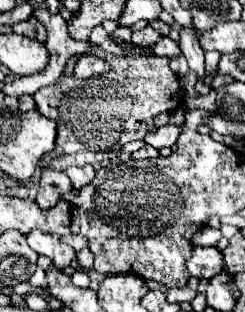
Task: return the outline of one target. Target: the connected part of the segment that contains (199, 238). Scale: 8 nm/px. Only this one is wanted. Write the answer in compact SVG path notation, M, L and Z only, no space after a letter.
M203 228L194 234L191 241L193 246L216 246L221 237L220 230Z

